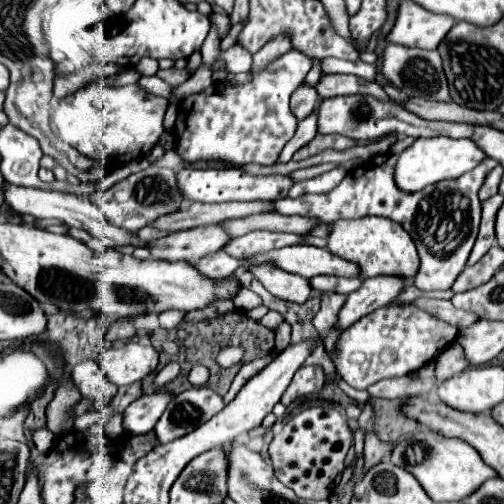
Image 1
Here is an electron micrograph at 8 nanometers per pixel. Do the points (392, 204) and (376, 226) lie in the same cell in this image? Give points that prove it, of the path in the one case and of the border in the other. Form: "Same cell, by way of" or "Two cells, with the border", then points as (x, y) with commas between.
Two cells, with the border (330, 224), (340, 219), (352, 220), (367, 216), (388, 218), (402, 225), (408, 232), (408, 235), (416, 244), (420, 260)

